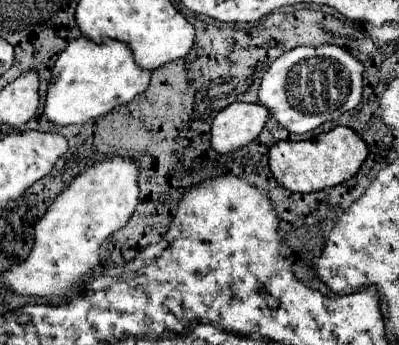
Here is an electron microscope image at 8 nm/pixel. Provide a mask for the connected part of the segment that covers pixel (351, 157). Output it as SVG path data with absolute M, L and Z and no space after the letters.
M336 127L310 141L278 141L270 147L270 171L278 185L292 193L314 193L350 179L368 155L366 143L348 127Z

